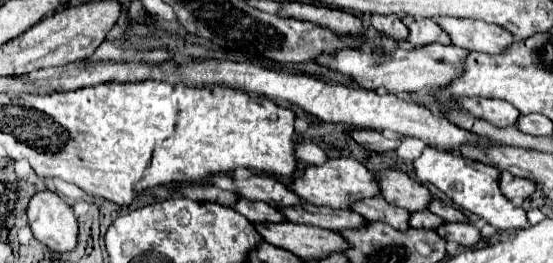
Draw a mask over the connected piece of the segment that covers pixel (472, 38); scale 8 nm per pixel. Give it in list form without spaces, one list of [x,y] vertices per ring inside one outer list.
[[[442,17],[440,27],[452,37],[454,45],[464,47],[468,51],[500,55],[514,43],[514,37],[494,23],[482,23],[476,19],[458,19],[458,17]]]

